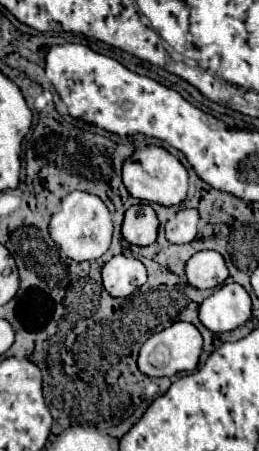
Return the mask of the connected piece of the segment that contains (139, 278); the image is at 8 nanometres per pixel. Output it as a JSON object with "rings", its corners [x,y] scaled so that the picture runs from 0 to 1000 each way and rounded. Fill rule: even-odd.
{"rings":[[[463,563],[402,585],[394,621],[402,621],[402,639],[432,656],[479,661],[564,625],[564,594],[533,572]]]}

